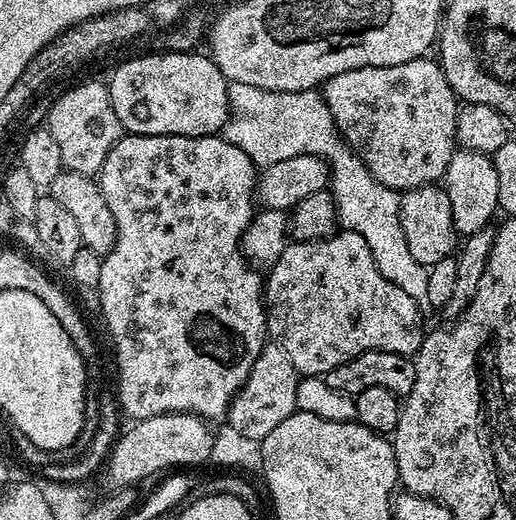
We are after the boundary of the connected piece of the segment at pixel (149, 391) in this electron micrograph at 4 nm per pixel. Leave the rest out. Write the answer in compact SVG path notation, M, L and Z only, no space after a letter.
M126 134L118 139L118 143L112 148L112 152L108 152L102 169L96 175L96 181L98 187L102 189L104 200L108 204L109 211L112 212L112 220L116 222L116 228L118 229L118 235L114 241L113 248L108 251L102 260L96 297L98 297L98 306L102 309L102 318L106 321L106 330L110 333L111 340L115 342L114 366L118 369L118 402L122 405L123 412L130 417L130 420L151 418L157 414L196 414L203 420L211 420L210 418L225 419L230 409L231 400L238 393L238 389L246 383L252 370L252 364L256 364L260 352L268 344L266 309L264 307L264 278L263 275L258 275L261 273L246 261L240 249L242 234L248 229L250 223L256 217L256 167L254 161L240 147L229 142L225 136L215 136L214 134L205 134L204 136L184 136L183 134Z

